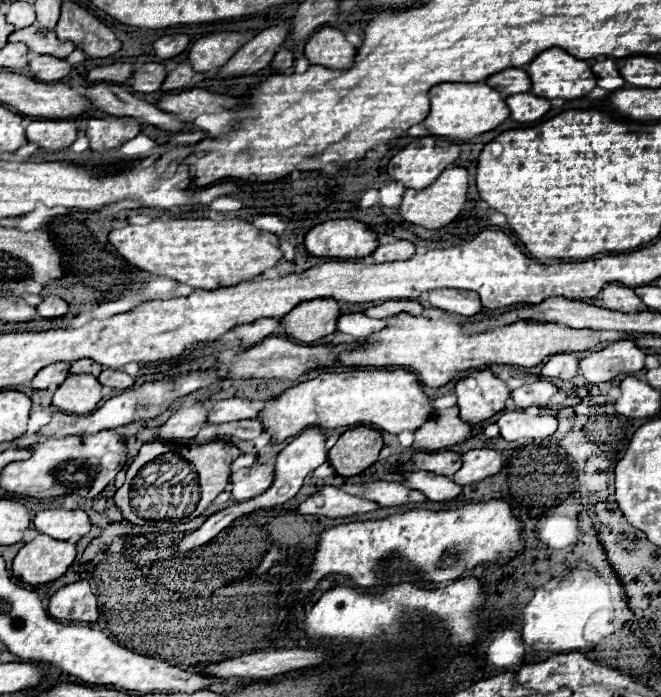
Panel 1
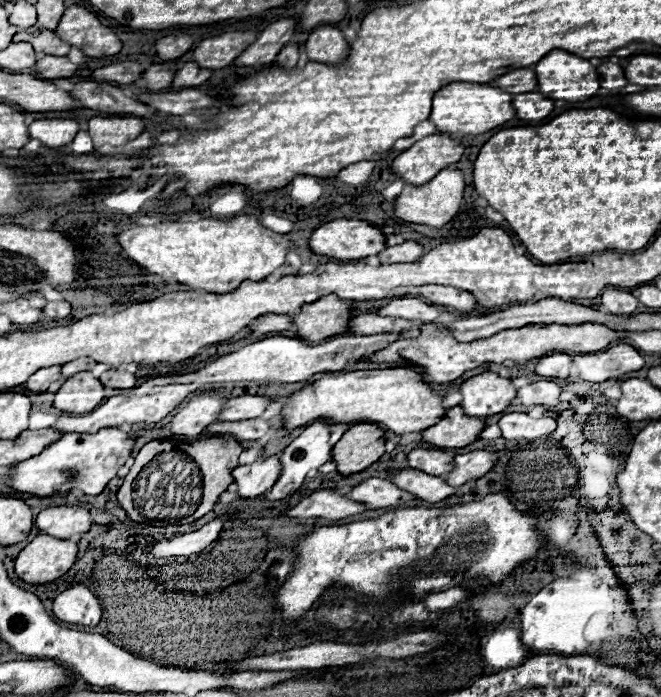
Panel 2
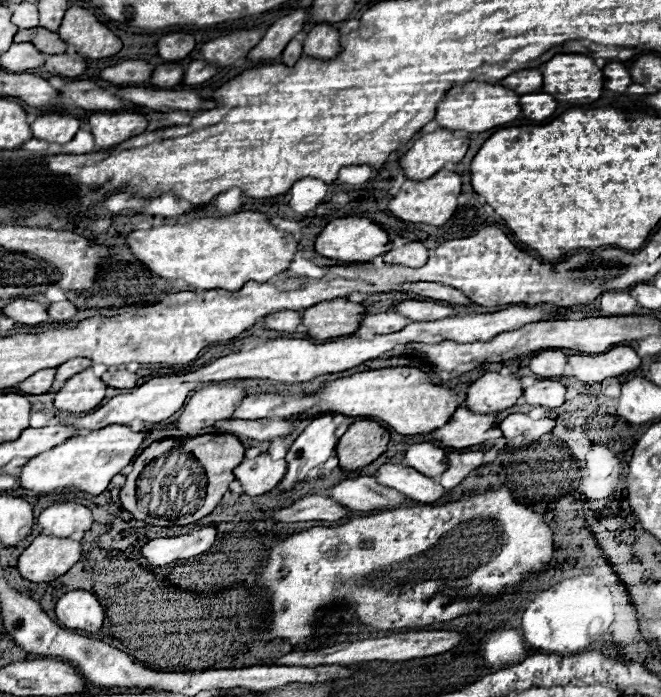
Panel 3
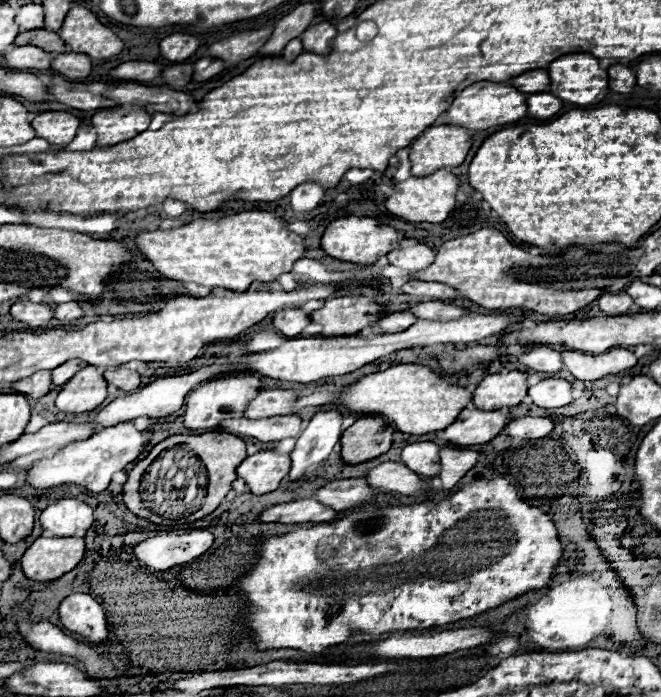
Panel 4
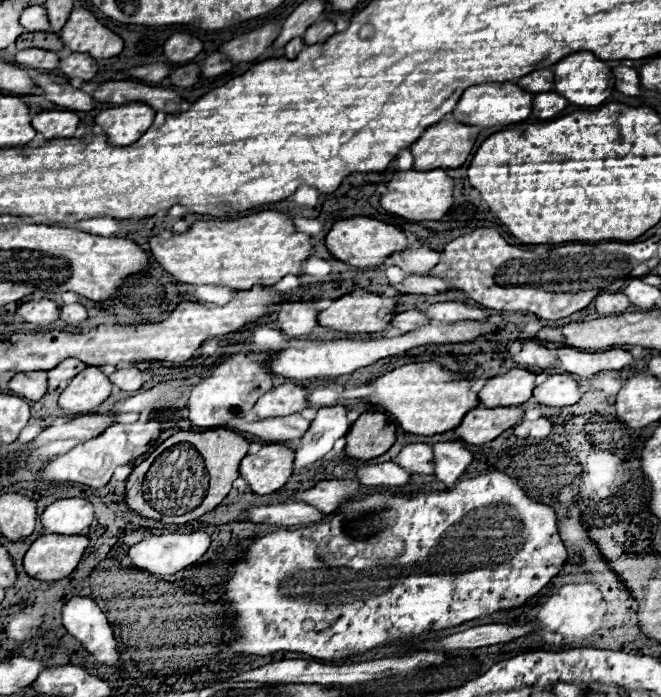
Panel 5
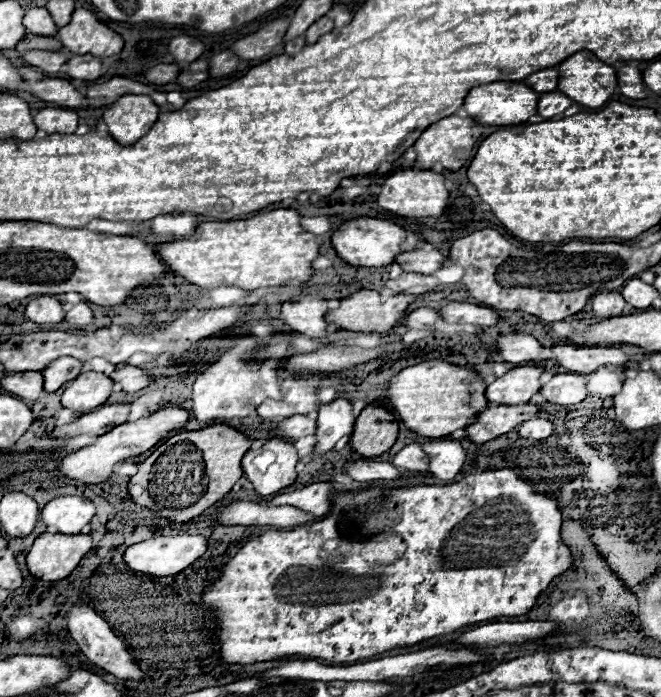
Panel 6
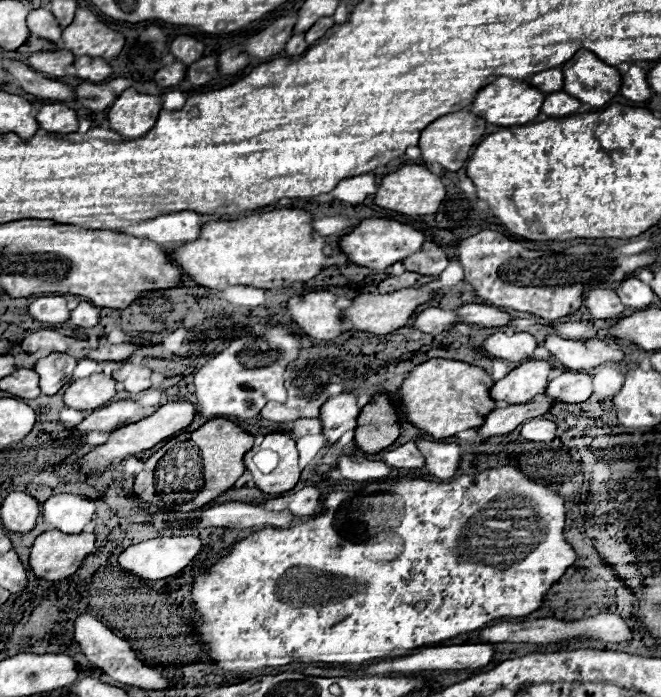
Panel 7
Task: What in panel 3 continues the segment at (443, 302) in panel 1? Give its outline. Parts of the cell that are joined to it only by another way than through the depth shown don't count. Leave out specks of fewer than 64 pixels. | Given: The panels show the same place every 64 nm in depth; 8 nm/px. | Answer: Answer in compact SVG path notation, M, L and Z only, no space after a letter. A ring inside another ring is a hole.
M416 282L416 284L406 286L406 290L418 294L420 298L428 298L434 302L448 302L448 304L460 304L460 306L470 304L466 294L462 294L460 290L454 290L450 286L442 286L436 282Z

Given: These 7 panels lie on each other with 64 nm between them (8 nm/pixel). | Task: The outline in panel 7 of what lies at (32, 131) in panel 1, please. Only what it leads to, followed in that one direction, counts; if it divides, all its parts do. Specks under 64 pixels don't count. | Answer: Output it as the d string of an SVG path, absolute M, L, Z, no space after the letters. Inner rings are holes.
M48 104L44 106L38 116L38 124L46 132L76 132L78 118L76 112L64 104Z

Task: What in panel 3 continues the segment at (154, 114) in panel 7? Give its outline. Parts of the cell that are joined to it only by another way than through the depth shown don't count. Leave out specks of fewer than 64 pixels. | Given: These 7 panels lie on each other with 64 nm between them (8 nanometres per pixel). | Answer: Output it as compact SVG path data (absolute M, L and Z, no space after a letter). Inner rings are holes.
M114 112L90 116L90 130L98 148L112 148L120 142L146 132L148 120L136 112Z

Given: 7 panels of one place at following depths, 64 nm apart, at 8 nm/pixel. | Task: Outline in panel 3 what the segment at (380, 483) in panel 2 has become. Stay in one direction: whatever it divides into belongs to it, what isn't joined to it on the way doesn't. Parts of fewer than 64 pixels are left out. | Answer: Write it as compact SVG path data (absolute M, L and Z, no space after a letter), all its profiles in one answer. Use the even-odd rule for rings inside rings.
M362 476L356 480L344 480L326 492L342 506L352 510L368 512L376 508L398 508L406 496L398 494L394 488L382 486L374 476Z

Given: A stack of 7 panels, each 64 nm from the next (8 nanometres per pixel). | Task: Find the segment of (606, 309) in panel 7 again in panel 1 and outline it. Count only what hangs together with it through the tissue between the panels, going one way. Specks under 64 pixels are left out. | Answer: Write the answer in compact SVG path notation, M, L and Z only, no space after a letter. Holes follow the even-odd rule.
M610 284L602 290L602 302L604 308L614 312L624 312L624 314L636 314L638 306L642 304L642 300L634 294L632 288L624 288L616 284Z

